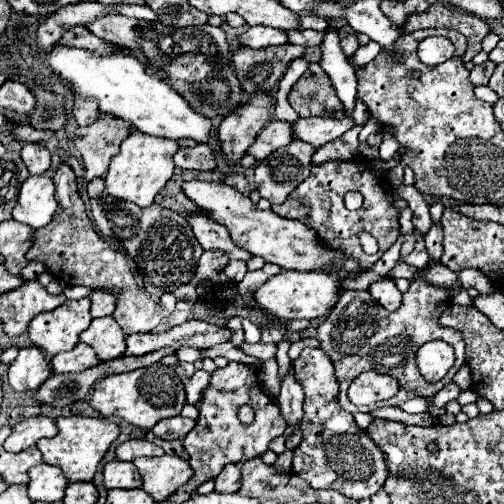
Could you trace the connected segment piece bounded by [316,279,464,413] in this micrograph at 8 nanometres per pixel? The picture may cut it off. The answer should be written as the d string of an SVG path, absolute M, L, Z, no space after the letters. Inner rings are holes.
M414 279L410 283L410 289L408 289L408 293L404 293L400 309L394 313L388 313L382 305L376 305L376 301L370 299L368 291L342 293L342 297L338 299L332 313L316 329L316 337L322 343L322 349L330 355L330 359L336 367L336 377L340 383L338 401L342 405L342 409L346 409L348 413L358 411L358 407L348 401L346 393L348 393L348 387L354 381L354 377L360 375L362 371L376 371L376 373L396 377L396 381L400 383L400 389L394 399L386 401L386 405L398 405L410 397L432 397L446 383L450 383L452 377L456 375L456 371L464 365L464 339L458 331L444 329L438 323L438 317L448 307L448 303L450 303L450 299L448 299L448 293L444 293L444 289L428 285L422 279L418 279L418 281ZM434 339L444 339L446 343L450 343L456 351L456 361L444 379L440 379L438 383L428 383L418 371L416 351L424 343L434 341Z

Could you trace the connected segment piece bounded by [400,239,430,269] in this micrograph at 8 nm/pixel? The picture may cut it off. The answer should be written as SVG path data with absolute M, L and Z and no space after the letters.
M420 239L420 241L416 243L414 251L412 251L410 255L402 257L400 261L402 261L402 263L408 263L408 265L414 265L414 267L418 267L418 269L426 267L426 265L428 265L428 261L430 261L430 257L428 257L428 251L426 251L426 247L424 247L424 241Z

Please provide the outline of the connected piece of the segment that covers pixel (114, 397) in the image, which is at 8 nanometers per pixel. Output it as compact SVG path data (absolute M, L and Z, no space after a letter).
M154 363L144 369L134 369L120 375L110 375L94 385L94 393L90 405L100 411L102 417L118 415L128 423L134 423L144 429L152 429L160 419L180 415L186 403L186 393L180 377L176 375L172 365Z

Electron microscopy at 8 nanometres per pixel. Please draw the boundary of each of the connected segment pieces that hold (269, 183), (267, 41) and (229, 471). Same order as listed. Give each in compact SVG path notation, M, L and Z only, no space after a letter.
M292 141L284 149L278 149L270 157L266 157L256 167L256 185L258 185L260 197L268 199L270 205L282 205L286 201L286 197L292 193L292 189L296 189L296 185L300 185L300 181L304 181L308 177L310 157L314 151L316 151L316 147L312 147L304 141Z
M250 27L242 37L242 45L252 47L252 49L262 49L268 45L286 45L288 35L284 31L272 29L272 27Z
M230 463L216 477L216 491L218 493L236 493L238 489L240 489L240 467L236 463Z

